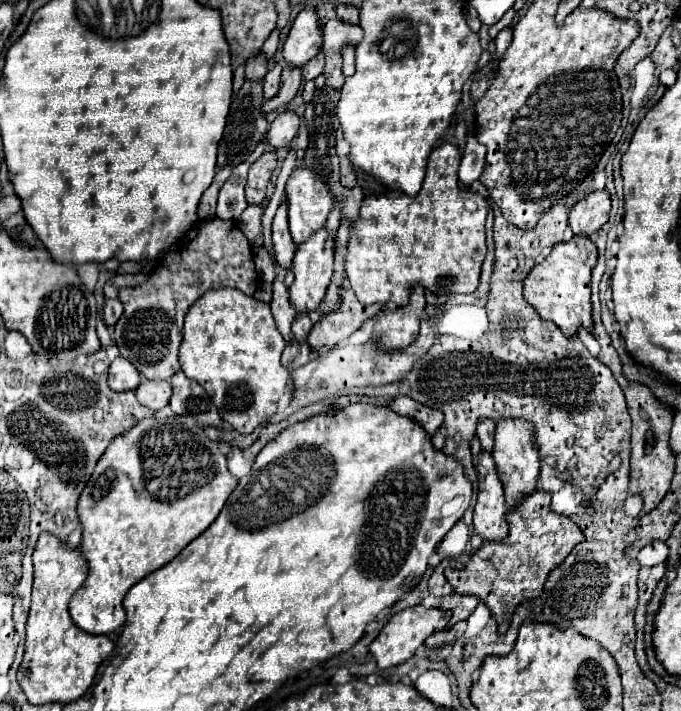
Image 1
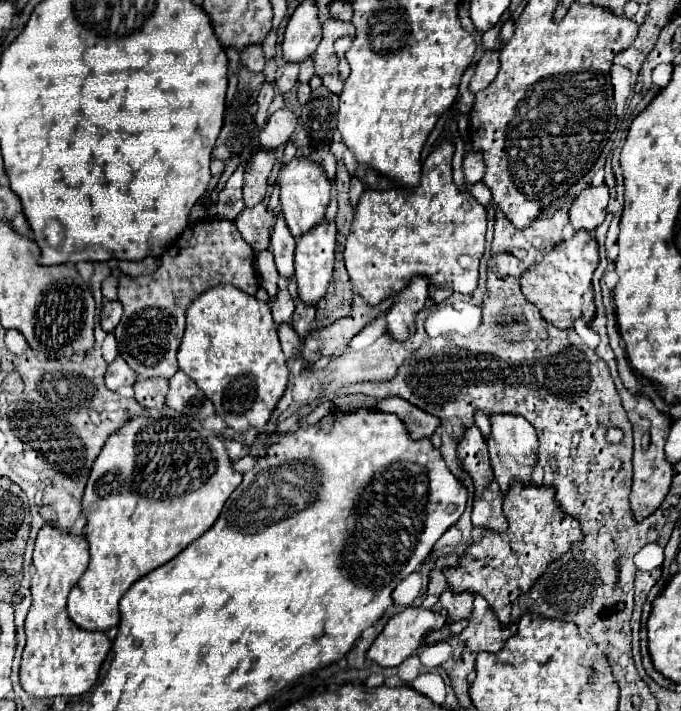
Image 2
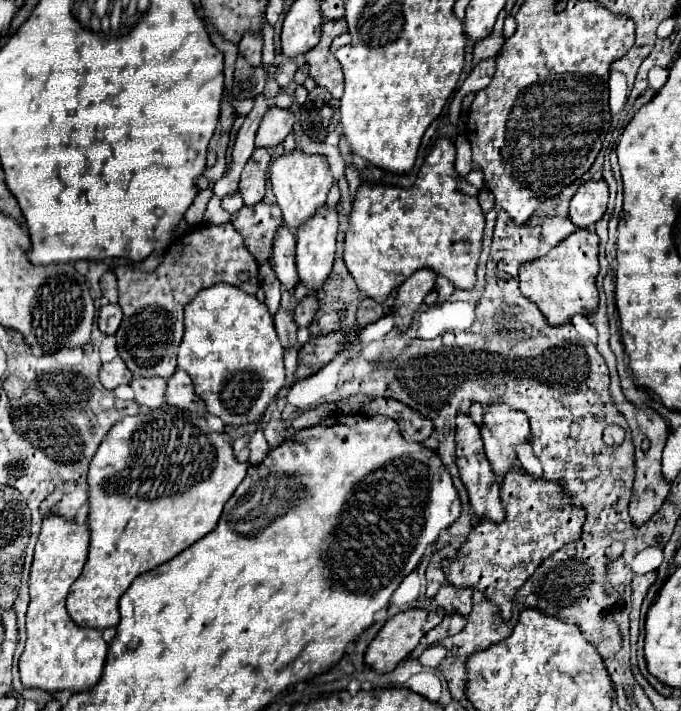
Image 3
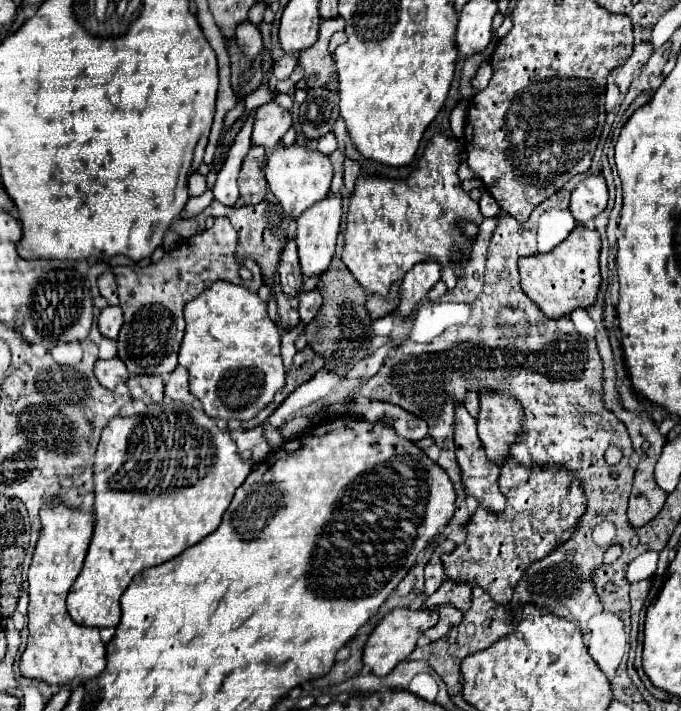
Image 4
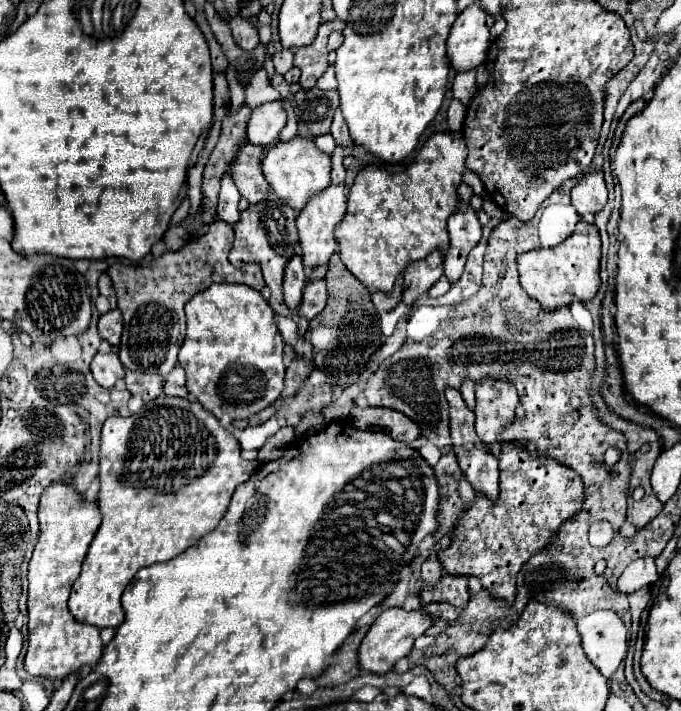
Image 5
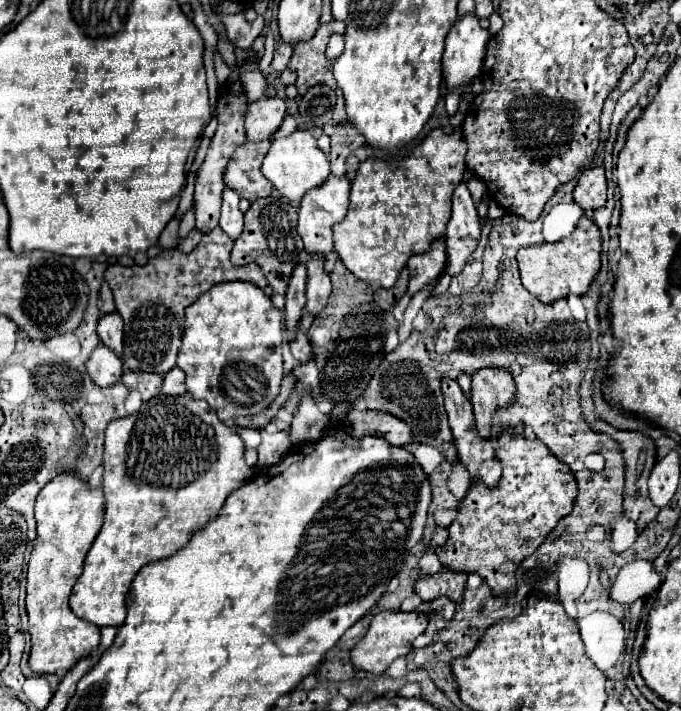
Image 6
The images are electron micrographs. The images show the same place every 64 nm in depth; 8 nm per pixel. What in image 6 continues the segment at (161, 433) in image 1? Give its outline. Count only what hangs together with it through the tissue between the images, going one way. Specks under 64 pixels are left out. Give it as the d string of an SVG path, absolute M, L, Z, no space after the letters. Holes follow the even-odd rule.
M156 396L142 404L136 414L108 422L102 460L102 490L106 498L104 524L86 556L84 572L70 594L70 610L78 618L100 628L122 626L126 618L126 592L136 572L142 566L170 558L172 552L184 548L200 528L218 516L226 498L246 484L252 474L252 466L244 462L244 444L240 436L224 426L204 400L194 400L192 396Z

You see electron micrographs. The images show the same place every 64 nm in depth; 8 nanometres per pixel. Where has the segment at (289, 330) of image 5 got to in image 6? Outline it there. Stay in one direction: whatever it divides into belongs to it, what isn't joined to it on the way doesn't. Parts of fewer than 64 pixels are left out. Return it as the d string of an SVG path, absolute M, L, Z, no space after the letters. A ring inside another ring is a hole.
M299 330L294 339L288 342L288 346L290 346L290 352L294 354L294 358L298 358L302 364L308 362L310 354L312 354L312 347L305 333Z

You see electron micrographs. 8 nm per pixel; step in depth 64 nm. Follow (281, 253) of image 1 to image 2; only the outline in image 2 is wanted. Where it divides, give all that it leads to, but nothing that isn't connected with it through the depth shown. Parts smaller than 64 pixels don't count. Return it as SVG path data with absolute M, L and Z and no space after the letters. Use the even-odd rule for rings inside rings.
M278 212L276 222L272 226L272 254L274 254L274 262L278 268L278 274L284 278L290 278L294 272L294 248L296 248L296 240L292 238L292 234L288 232L286 220L282 218L282 212Z

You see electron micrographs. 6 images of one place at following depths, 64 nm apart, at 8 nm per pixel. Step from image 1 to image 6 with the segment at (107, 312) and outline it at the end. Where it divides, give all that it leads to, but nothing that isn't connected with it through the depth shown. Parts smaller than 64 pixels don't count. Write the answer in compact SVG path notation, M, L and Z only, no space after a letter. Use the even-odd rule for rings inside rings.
M118 312L104 314L98 322L98 336L100 340L116 354L122 354L122 336L124 336L124 324Z

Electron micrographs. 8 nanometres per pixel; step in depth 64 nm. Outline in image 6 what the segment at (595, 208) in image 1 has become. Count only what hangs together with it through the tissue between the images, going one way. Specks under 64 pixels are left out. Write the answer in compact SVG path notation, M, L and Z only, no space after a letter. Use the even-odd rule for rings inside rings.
M602 166L588 168L580 174L574 188L574 202L582 210L596 210L606 204L606 176Z

